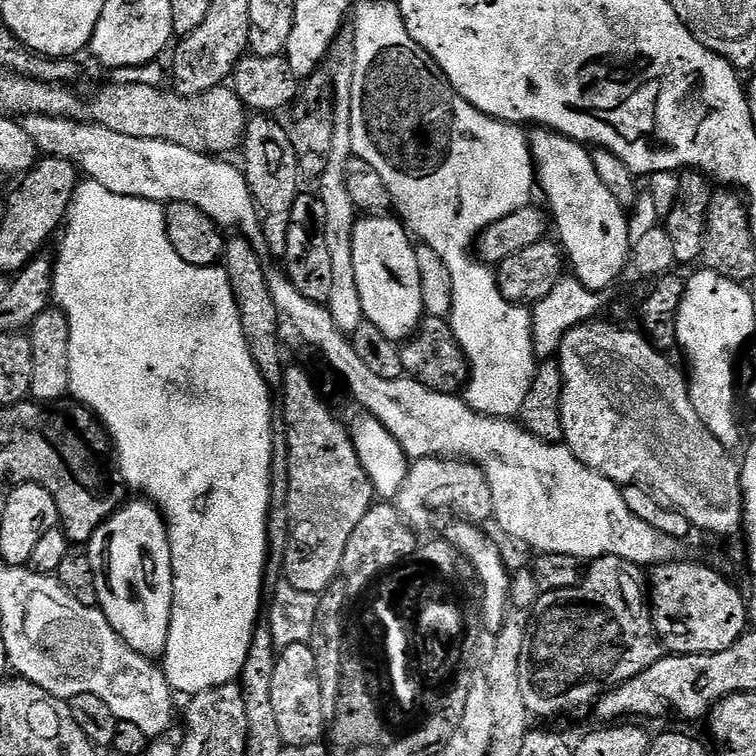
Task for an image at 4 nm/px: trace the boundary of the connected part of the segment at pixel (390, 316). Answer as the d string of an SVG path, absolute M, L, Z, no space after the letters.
M364 214L352 231L354 278L362 294L362 310L367 323L378 326L386 338L397 342L409 339L425 317L422 281L415 257L417 245L409 229L395 215Z

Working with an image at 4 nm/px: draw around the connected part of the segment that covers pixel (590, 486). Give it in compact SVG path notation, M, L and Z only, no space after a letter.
M283 271L268 272L270 298L274 298L274 306L281 317L309 344L324 355L324 360L348 383L352 396L361 404L365 413L382 422L401 444L402 450L409 458L439 456L441 458L467 458L484 472L486 482L492 491L492 511L494 524L497 524L508 536L521 540L524 544L536 548L537 553L570 554L581 562L591 562L599 556L617 556L632 564L655 566L679 560L685 555L684 544L678 538L662 534L650 526L650 522L642 522L642 518L634 516L626 506L621 485L607 480L602 474L590 470L582 461L561 442L550 444L530 434L515 419L503 416L485 416L473 411L464 398L456 394L436 392L432 388L422 386L411 378L391 380L382 378L358 358L349 337L338 330L334 318L330 318L330 310L318 302L310 302L310 298L302 298L296 287L289 282Z

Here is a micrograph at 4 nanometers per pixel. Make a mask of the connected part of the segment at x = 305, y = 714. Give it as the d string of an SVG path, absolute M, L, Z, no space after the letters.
M311 643L288 645L279 649L274 666L271 701L278 718L279 733L289 749L304 748L326 732L326 715L323 710L322 691L318 682L315 649Z

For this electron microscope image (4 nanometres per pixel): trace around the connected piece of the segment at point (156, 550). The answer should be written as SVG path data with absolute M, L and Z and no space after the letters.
M144 498L125 503L114 515L96 527L96 532L86 545L86 555L94 566L94 582L98 590L96 603L110 626L119 634L126 646L149 658L163 657L170 634L172 617L172 555L168 541L168 525L157 505Z

